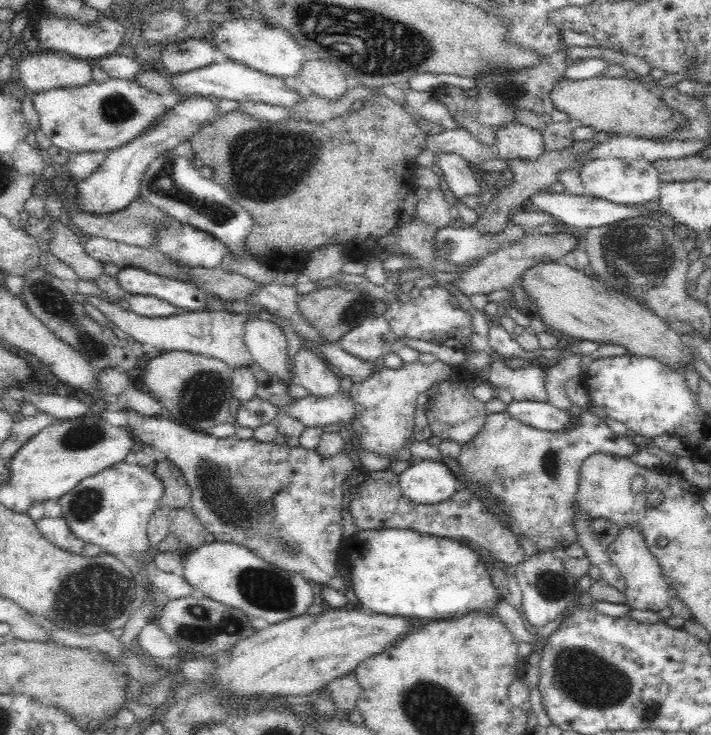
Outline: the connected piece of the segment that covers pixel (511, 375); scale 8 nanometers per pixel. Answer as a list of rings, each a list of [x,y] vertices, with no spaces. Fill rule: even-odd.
[[[497,360],[491,363],[484,377],[498,386],[508,388],[516,400],[548,402],[546,371],[538,364],[515,371],[511,366]]]

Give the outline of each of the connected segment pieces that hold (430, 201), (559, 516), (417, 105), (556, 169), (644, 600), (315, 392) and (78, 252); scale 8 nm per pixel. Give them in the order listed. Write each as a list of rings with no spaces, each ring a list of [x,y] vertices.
[[[443,186],[441,189],[432,190],[427,198],[420,200],[412,217],[439,229],[454,223],[450,216],[451,207],[450,196]]]
[[[588,409],[579,415],[578,427],[569,433],[562,431],[541,431],[522,424],[505,411],[486,416],[482,430],[474,440],[462,444],[462,454],[458,464],[465,478],[472,479],[478,486],[488,489],[500,499],[500,506],[513,519],[510,525],[514,534],[528,536],[539,550],[563,551],[576,542],[576,533],[572,527],[573,514],[578,503],[575,500],[578,486],[578,471],[582,463],[593,454],[604,453],[617,457],[627,457],[638,451],[638,444],[631,438],[614,435],[608,425]]]
[[[409,82],[402,84],[408,109],[417,117],[427,120],[431,123],[442,125],[446,130],[460,128],[456,125],[456,120],[450,117],[450,112],[446,105],[439,102],[439,98],[432,91],[417,92],[410,87]]]
[[[597,131],[590,140],[574,141],[568,147],[547,150],[536,160],[510,160],[511,170],[515,174],[512,184],[502,187],[500,193],[493,194],[492,200],[488,203],[483,215],[474,223],[474,227],[484,233],[490,233],[490,235],[500,230],[506,224],[506,220],[510,218],[510,215],[518,210],[524,202],[527,202],[530,196],[540,190],[549,189],[553,184],[559,182],[558,177],[561,176],[564,170],[578,169],[580,158],[584,154],[589,154],[598,144],[602,144],[602,142],[614,137],[610,132]]]
[[[636,527],[620,529],[616,540],[607,548],[607,552],[612,564],[618,568],[618,571],[625,579],[626,604],[630,605],[632,609],[639,611],[649,610],[656,613],[669,607],[673,598],[670,596],[668,581],[665,580],[659,563],[654,559],[650,551],[648,551],[640,529]]]
[[[303,346],[293,356],[296,382],[315,397],[328,398],[342,391],[340,379],[328,369],[328,363]]]
[[[64,220],[58,225],[51,225],[46,230],[46,235],[51,237],[49,251],[76,271],[78,281],[92,282],[104,274],[104,263],[85,251],[80,238],[68,229]]]

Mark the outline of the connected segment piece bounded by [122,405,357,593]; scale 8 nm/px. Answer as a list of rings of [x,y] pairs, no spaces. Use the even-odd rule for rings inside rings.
[[[128,405],[124,407],[122,411],[126,416],[126,428],[131,431],[134,438],[142,441],[144,445],[150,445],[160,450],[160,452],[163,452],[164,456],[168,457],[174,465],[180,467],[180,471],[184,473],[184,477],[186,477],[187,483],[191,488],[191,502],[188,508],[196,515],[200,523],[205,526],[208,533],[216,535],[216,541],[232,542],[244,546],[251,552],[254,552],[255,556],[262,558],[262,560],[273,566],[282,568],[288,572],[296,572],[308,580],[315,580],[323,586],[330,586],[331,588],[338,589],[341,593],[345,592],[346,582],[342,577],[338,577],[338,572],[336,572],[336,567],[341,564],[341,549],[344,540],[343,524],[340,518],[340,511],[344,508],[342,506],[342,484],[344,484],[346,476],[356,468],[357,464],[357,461],[348,454],[347,450],[338,452],[338,454],[332,456],[332,458],[322,458],[315,450],[308,450],[301,446],[288,447],[287,443],[285,443],[285,445],[276,445],[272,442],[260,442],[254,437],[240,439],[237,436],[232,436],[217,439],[207,433],[196,432],[193,429],[187,428],[184,424],[179,424],[169,417],[142,415],[142,413],[138,413],[138,411],[128,407]]]

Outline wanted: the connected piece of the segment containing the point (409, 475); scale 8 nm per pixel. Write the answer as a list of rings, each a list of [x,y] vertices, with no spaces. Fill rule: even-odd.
[[[414,460],[399,474],[402,494],[420,504],[436,504],[450,498],[460,488],[457,477],[446,463]]]

